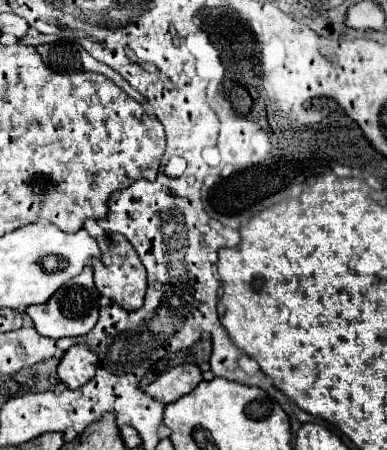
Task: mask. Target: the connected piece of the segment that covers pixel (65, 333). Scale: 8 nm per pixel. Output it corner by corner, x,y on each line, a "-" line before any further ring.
85,267
81,271
81,275
71,279
71,283
67,283
65,287
55,291
55,295
51,295
51,299
47,303
27,307
27,313
33,319
35,329
41,335
53,337
53,339
89,333
97,323
97,311
99,311
99,291
93,285
93,269
91,267

